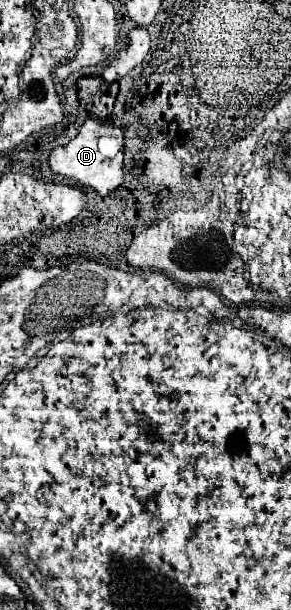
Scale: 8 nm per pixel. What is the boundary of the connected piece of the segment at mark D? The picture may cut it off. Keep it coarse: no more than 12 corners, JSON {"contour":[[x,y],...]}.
{"contour":[[85,120],[51,152],[55,174],[107,196],[123,184],[123,130]]}

